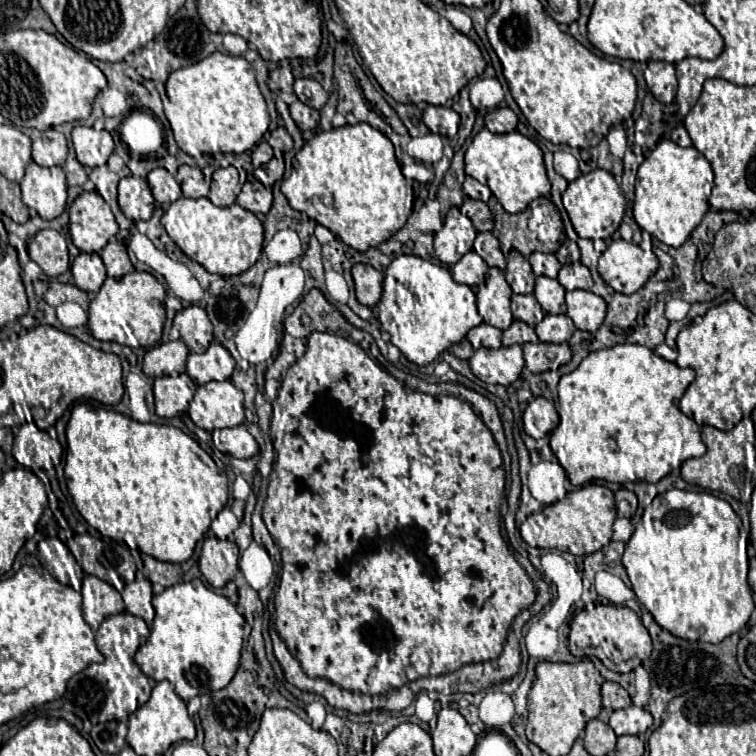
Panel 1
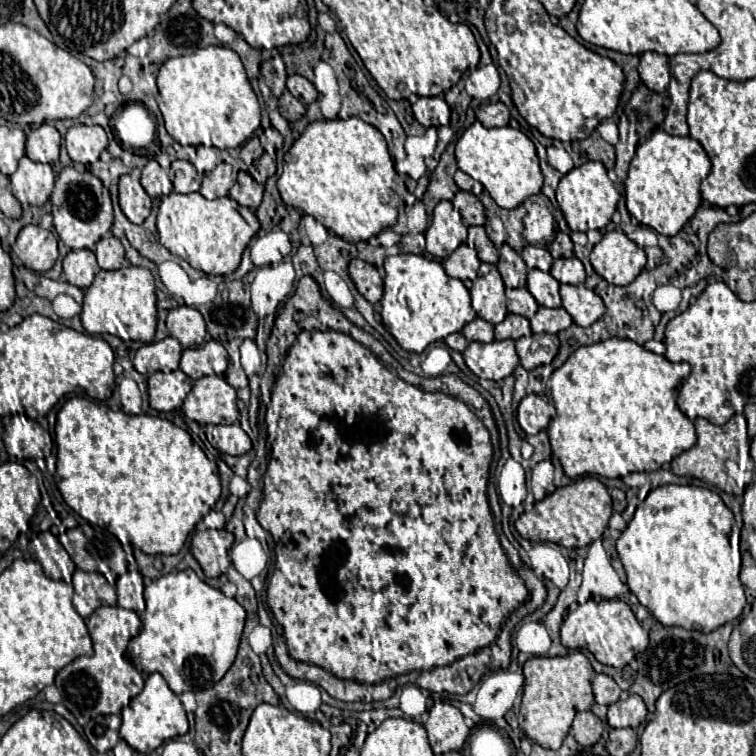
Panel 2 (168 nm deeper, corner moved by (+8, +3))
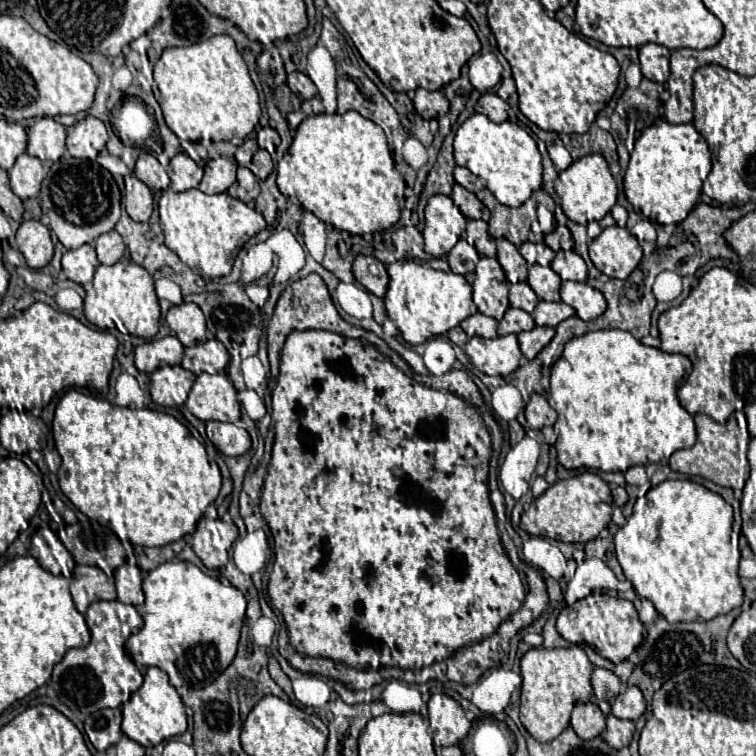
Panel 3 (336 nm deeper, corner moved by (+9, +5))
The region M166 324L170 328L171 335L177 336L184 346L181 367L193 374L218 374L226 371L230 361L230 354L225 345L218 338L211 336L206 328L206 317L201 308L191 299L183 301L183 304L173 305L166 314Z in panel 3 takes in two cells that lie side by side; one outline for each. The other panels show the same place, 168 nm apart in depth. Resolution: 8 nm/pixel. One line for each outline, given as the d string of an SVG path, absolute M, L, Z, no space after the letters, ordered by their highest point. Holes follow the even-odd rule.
M191 299L173 305L166 314L166 324L171 335L177 336L184 347L191 347L208 340L206 317Z
M209 335L206 342L184 347L181 367L193 374L218 374L226 371L230 354L218 338Z

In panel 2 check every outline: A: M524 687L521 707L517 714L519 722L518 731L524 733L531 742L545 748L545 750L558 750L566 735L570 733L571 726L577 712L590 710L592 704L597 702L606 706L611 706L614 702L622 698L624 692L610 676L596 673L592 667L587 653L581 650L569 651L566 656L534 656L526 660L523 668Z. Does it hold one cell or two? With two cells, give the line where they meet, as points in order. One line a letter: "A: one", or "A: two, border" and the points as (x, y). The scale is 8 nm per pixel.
A: two, border (596, 673), (591, 680), (591, 689), (595, 701)

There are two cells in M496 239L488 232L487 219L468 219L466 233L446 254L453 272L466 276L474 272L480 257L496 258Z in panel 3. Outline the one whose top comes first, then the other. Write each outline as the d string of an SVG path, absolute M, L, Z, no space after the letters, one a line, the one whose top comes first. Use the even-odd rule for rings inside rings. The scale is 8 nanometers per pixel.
M468 219L465 237L469 244L475 246L480 257L496 258L496 239L488 232L487 219Z
M464 236L461 237L457 244L451 248L451 251L446 254L446 259L453 272L466 276L469 272L474 272L480 255L477 253L475 246L469 244Z

